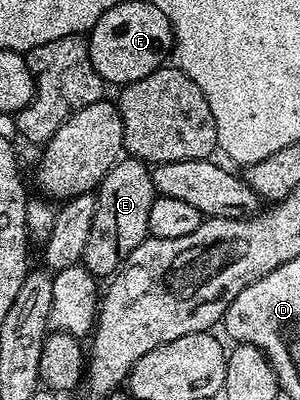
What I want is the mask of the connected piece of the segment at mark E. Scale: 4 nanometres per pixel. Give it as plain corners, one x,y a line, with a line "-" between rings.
127,155
108,171
97,190
97,211
83,251
81,265
88,272
99,279
110,278
119,272
125,258
149,236
149,207
153,207
156,196
148,162

